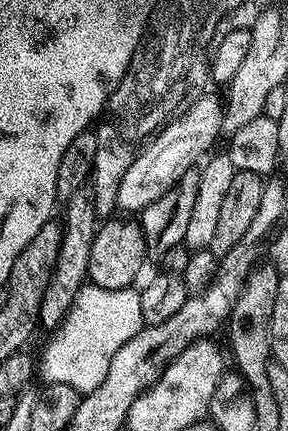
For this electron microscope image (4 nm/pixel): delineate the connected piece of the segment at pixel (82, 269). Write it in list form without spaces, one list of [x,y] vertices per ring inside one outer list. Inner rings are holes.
[[[91,186],[77,189],[69,199],[64,202],[63,219],[61,226],[61,249],[57,253],[57,265],[49,277],[49,285],[45,285],[45,297],[41,297],[39,310],[39,327],[58,329],[63,325],[79,290],[88,282],[89,249],[93,249],[93,237],[97,230],[97,216],[95,213],[95,192]],[[96,222],[96,223],[95,223]]]

